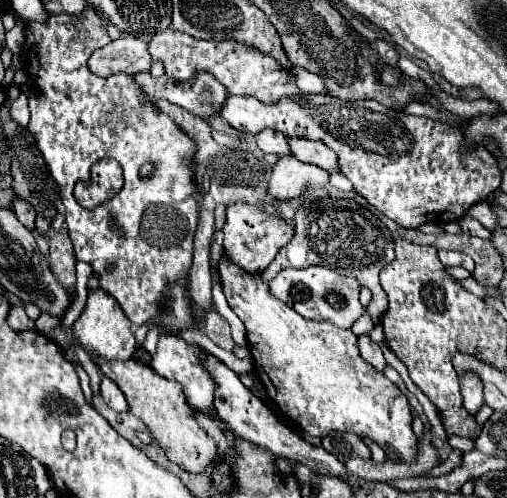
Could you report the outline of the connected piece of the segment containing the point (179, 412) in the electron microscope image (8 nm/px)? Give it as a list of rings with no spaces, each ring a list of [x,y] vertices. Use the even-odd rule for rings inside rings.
[[[102,358],[102,362],[96,362],[96,366],[102,376],[106,376],[118,384],[118,388],[124,392],[124,396],[128,400],[130,412],[134,416],[138,416],[152,430],[158,444],[166,450],[168,460],[178,464],[182,470],[188,470],[194,474],[202,472],[214,460],[216,444],[212,438],[208,438],[208,434],[192,418],[194,410],[188,408],[182,386],[178,386],[178,382],[158,376],[150,366],[146,366],[134,358],[128,362]]]

